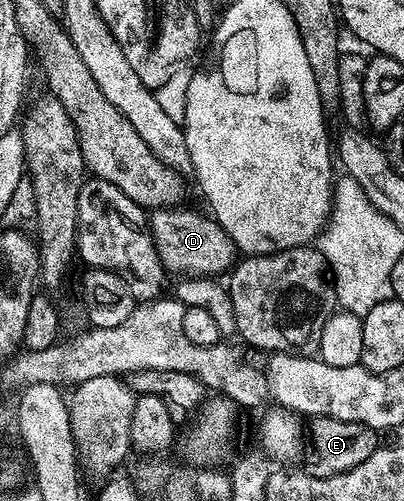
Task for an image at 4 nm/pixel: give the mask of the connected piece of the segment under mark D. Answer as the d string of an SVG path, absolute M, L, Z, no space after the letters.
M179 209L152 210L149 230L164 272L180 271L183 277L209 279L230 272L237 262L235 243L210 214L182 215Z

